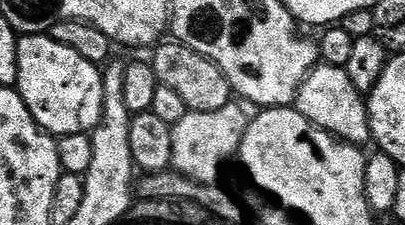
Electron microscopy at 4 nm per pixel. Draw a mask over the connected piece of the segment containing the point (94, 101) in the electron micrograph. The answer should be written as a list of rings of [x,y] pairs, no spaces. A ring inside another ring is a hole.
[[[50,34],[45,35],[24,35],[20,38],[17,45],[17,90],[19,95],[25,101],[25,105],[29,109],[29,113],[33,113],[36,123],[48,135],[56,137],[61,135],[72,135],[73,133],[81,133],[82,135],[94,132],[95,126],[101,121],[101,113],[103,112],[103,71],[98,66],[89,61],[85,61],[85,57],[81,57],[74,49],[69,49],[69,45],[61,45],[57,41],[51,39]]]

